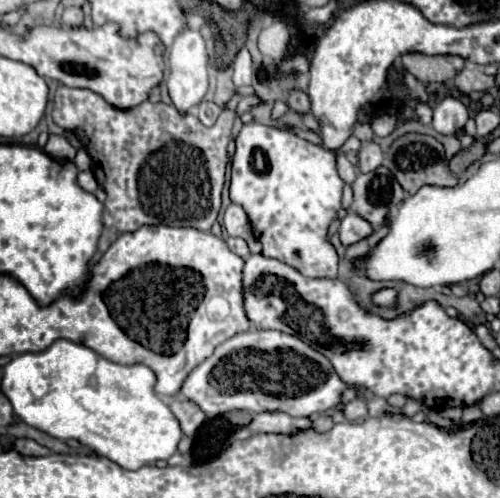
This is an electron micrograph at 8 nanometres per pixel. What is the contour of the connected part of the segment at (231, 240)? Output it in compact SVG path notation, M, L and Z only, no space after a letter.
M227 237L227 245L239 257L247 257L249 255L249 247L247 247L245 239L241 239L241 237Z

